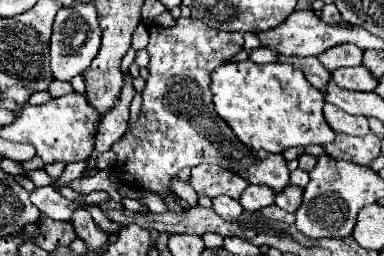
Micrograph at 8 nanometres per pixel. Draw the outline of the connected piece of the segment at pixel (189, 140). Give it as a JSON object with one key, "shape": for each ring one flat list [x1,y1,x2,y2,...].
{"shape":[[178,17,176,25,172,25,172,27,152,25,148,31,150,31,150,43,148,43,148,53,150,53,148,71,150,71,150,75,142,89,140,117,134,123,130,123,128,133,122,135,120,141,116,141,112,145,112,151,116,153,116,163,112,165,112,169,116,173,120,173,120,179,158,195,168,205,168,211,172,211,172,213,182,213,184,209,178,205,176,195,170,187,170,181,178,175,180,169,184,169,184,167,192,169,202,163,212,163,212,165,230,169,232,173,240,175,242,179,246,179,252,185,268,185,274,193,280,193,290,183,286,159,282,155,274,155,274,153,266,153,266,151,252,151,250,147,246,149,246,145,242,145,242,141,238,141,234,131,228,129,226,121,218,117,218,113,214,111,214,103,212,103,210,75,218,65,228,63,238,51,242,51,242,45,244,45,242,33,216,31,196,17]]}

